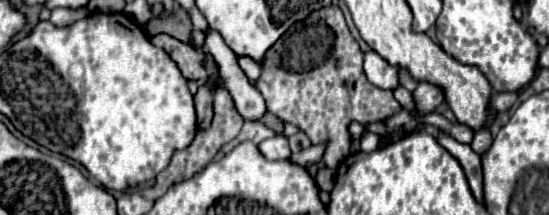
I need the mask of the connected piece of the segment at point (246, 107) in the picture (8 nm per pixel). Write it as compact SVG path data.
M213 29L207 31L205 49L215 57L215 63L219 65L219 75L223 85L227 85L227 91L231 93L237 111L245 121L261 121L265 115L265 101L261 93L251 85L243 69L239 67L235 53L227 47L223 37L215 33Z

